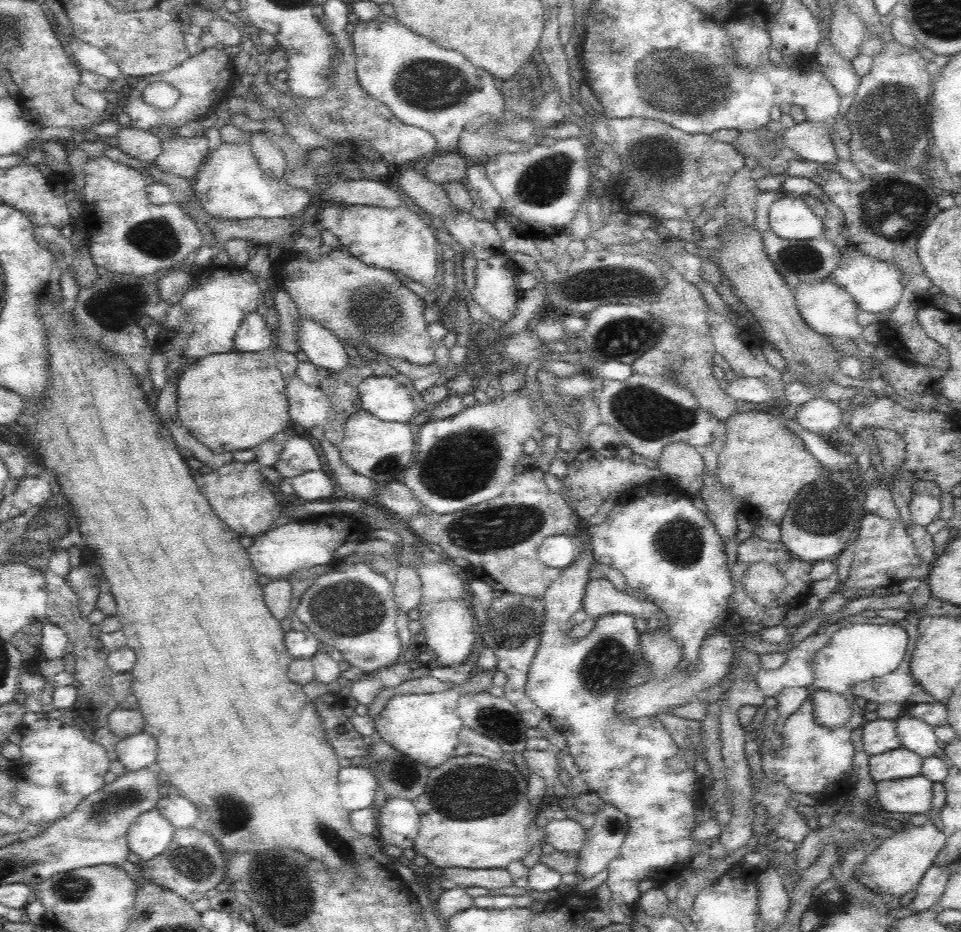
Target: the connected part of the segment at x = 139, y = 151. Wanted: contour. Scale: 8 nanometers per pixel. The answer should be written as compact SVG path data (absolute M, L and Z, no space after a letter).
M122 128L116 137L113 141L116 146L124 154L138 160L153 162L161 152L161 140L149 130Z

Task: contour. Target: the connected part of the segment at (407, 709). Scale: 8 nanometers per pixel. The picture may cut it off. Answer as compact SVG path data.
M451 686L443 692L432 692L432 694L397 694L374 718L376 733L384 743L390 744L408 758L431 769L436 768L444 764L454 754L456 746L460 745L458 734L463 724L462 719L456 714L456 704L460 696L460 686Z

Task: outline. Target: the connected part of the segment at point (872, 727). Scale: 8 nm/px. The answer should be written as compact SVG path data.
M878 717L863 726L863 750L869 755L882 754L900 746L900 739L896 735L896 719L884 720Z

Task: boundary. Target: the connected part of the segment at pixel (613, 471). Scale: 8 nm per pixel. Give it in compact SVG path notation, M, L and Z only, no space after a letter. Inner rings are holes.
M590 447L576 451L578 455L571 465L568 465L569 490L575 501L576 514L580 518L594 516L599 506L612 494L624 494L633 486L646 484L652 481L657 473L644 466L644 463L635 464L630 459L606 458L600 453L594 452Z

